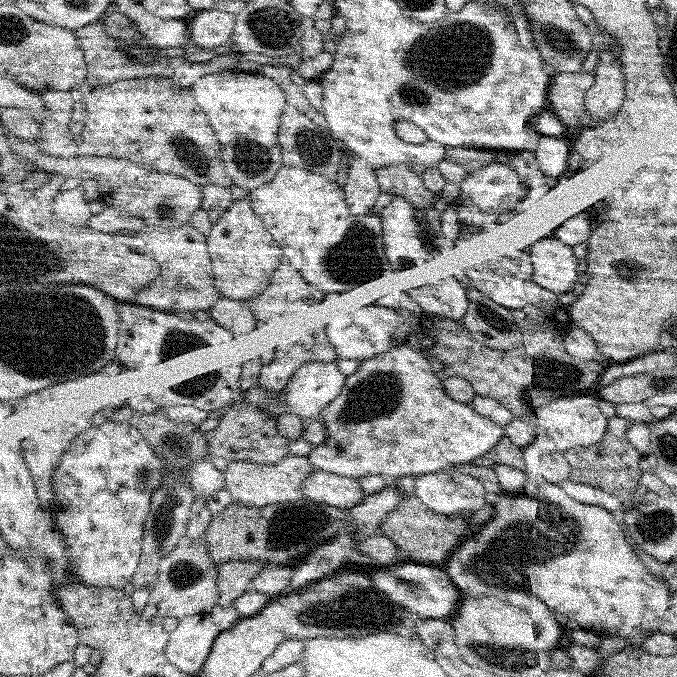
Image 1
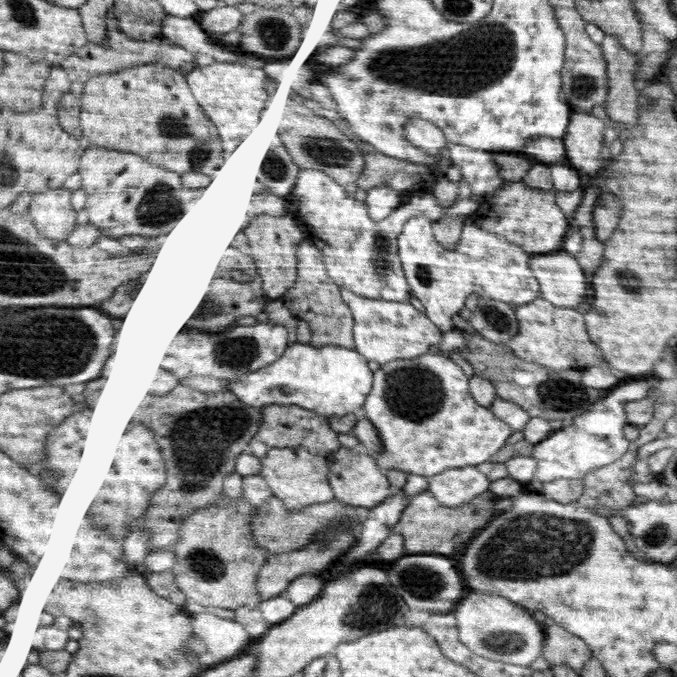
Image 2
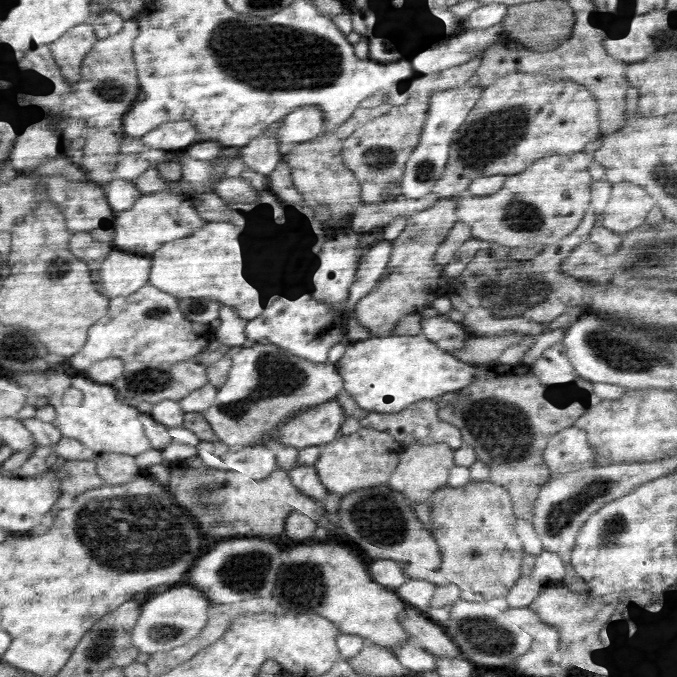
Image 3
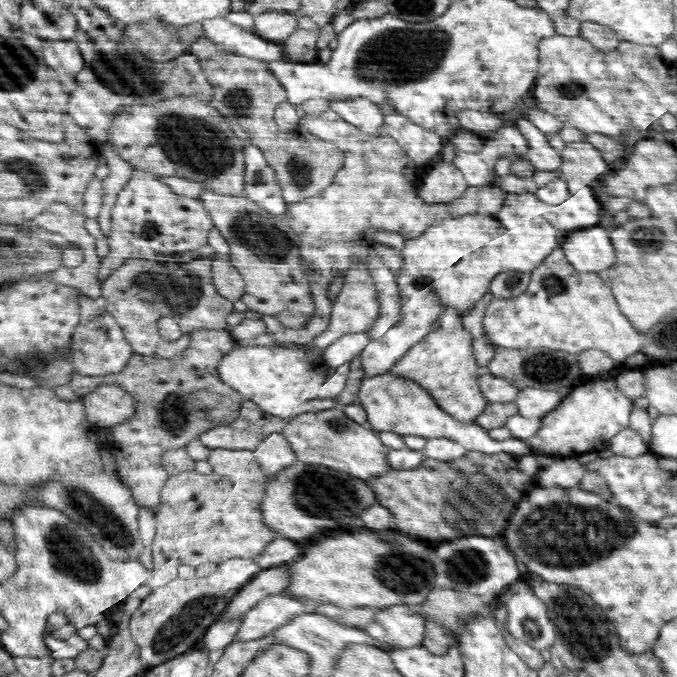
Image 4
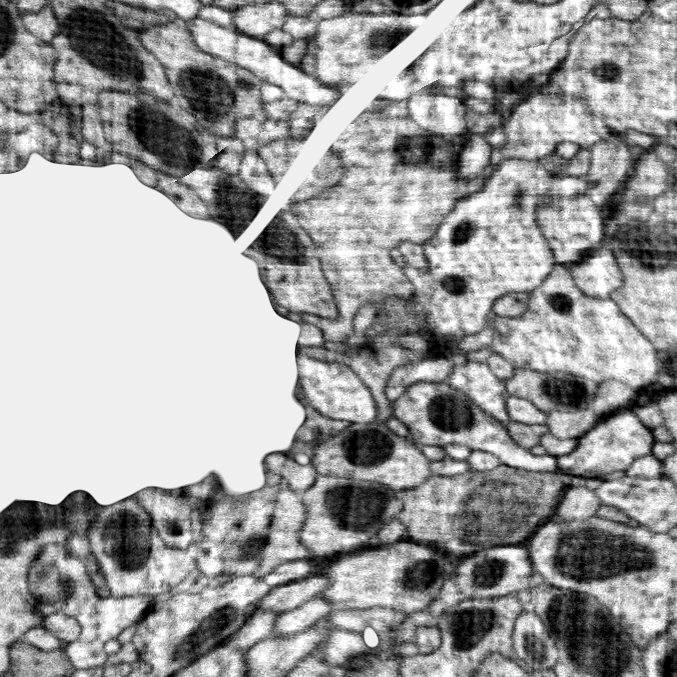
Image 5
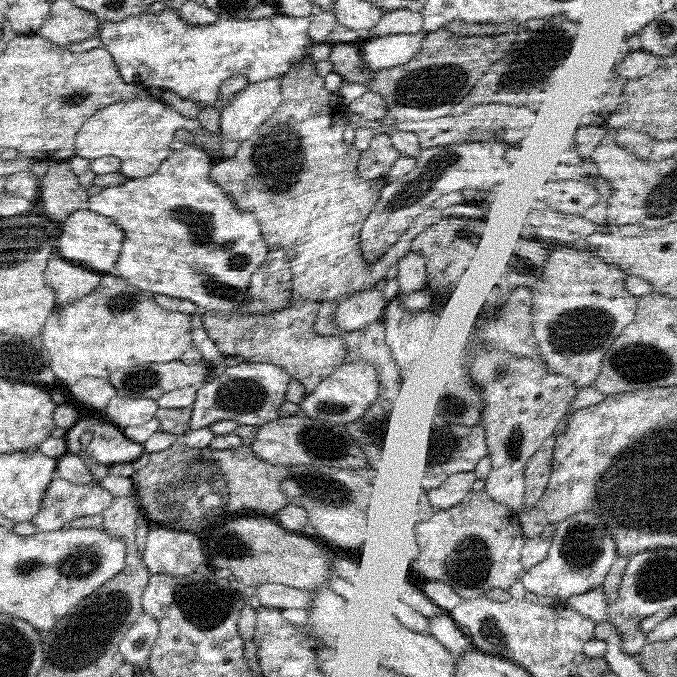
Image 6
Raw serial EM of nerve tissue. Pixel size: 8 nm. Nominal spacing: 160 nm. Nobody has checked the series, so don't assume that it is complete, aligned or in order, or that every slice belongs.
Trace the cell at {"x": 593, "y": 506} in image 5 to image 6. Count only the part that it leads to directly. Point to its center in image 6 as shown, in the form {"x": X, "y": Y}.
{"x": 80, "y": 657}

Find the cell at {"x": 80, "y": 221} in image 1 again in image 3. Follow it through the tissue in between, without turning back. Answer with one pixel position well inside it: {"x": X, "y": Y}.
{"x": 627, "y": 207}

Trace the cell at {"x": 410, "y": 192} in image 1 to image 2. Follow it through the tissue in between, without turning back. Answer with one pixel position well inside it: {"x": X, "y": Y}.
{"x": 409, "y": 177}

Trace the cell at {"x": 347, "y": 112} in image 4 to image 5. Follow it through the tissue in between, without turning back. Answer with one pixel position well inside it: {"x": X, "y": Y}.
{"x": 251, "y": 53}

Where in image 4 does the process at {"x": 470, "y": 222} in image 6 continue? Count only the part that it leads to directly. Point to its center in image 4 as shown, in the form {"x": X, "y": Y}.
{"x": 139, "y": 293}

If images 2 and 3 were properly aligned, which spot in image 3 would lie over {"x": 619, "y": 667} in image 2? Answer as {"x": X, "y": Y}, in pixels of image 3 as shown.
{"x": 53, "y": 648}

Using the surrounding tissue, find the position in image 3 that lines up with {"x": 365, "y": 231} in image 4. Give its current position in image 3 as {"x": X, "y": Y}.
{"x": 324, "y": 232}

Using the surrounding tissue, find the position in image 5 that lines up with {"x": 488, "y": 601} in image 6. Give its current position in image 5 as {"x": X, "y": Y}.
{"x": 230, "y": 581}

